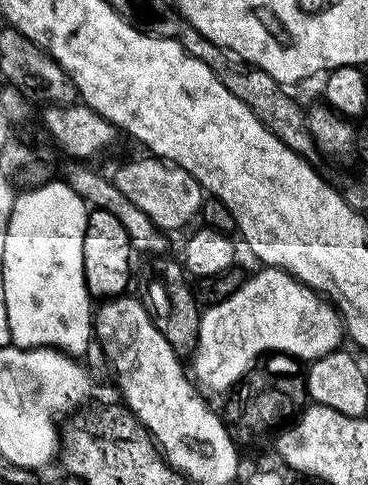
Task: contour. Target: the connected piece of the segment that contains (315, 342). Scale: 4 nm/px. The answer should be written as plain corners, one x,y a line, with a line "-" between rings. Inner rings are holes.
290,279
287,282
286,301
274,301
273,295
266,293
262,297
261,305
256,298
249,297
249,292
243,288
236,291
236,295
224,299
224,303
211,305
208,311
202,313
198,343
193,356
195,355
194,365
198,368
198,377
202,380
201,388
207,394
222,393
233,381
241,382
256,359
271,351
288,353
309,363
335,352
341,346
338,344
342,337
344,341
344,326
337,308
299,281
-
261,317
266,322
259,329
245,329
242,325
233,329
230,326
233,321
258,321
-
278,320
282,320
279,325
274,322

